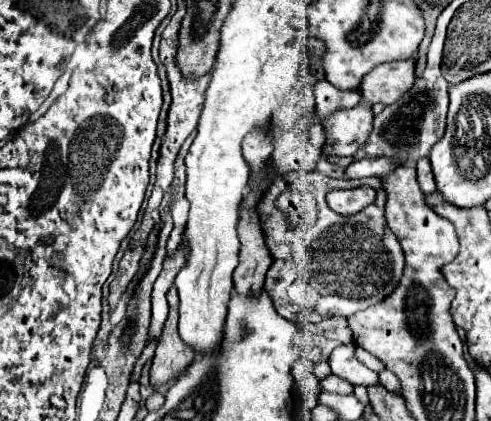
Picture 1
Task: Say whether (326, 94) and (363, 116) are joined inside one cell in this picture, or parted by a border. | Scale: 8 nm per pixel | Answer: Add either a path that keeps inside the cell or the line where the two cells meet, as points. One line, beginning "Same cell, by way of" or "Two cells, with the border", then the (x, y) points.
Two cells, with the border (324, 126), (324, 120), (327, 120), (328, 116), (333, 115), (335, 111), (340, 111), (340, 108), (355, 107), (355, 105), (363, 101)

